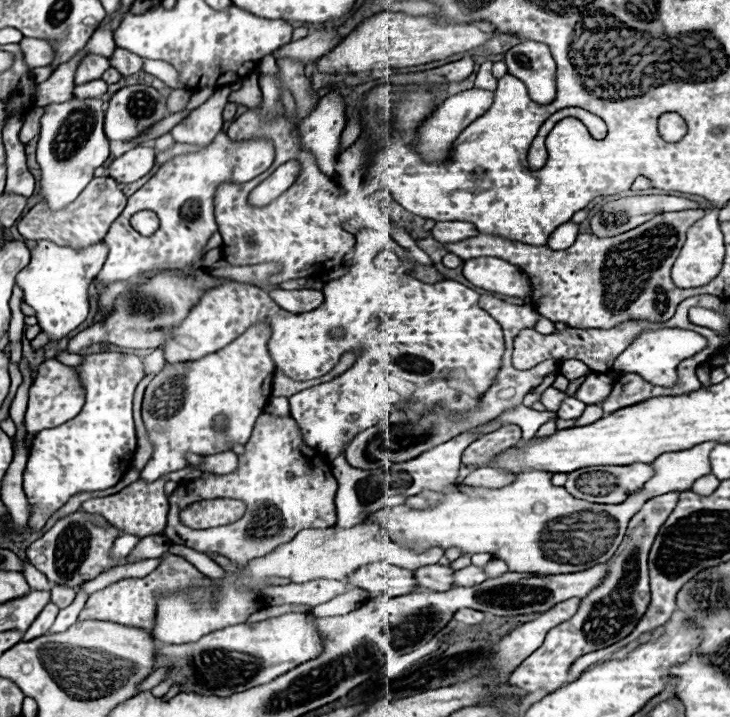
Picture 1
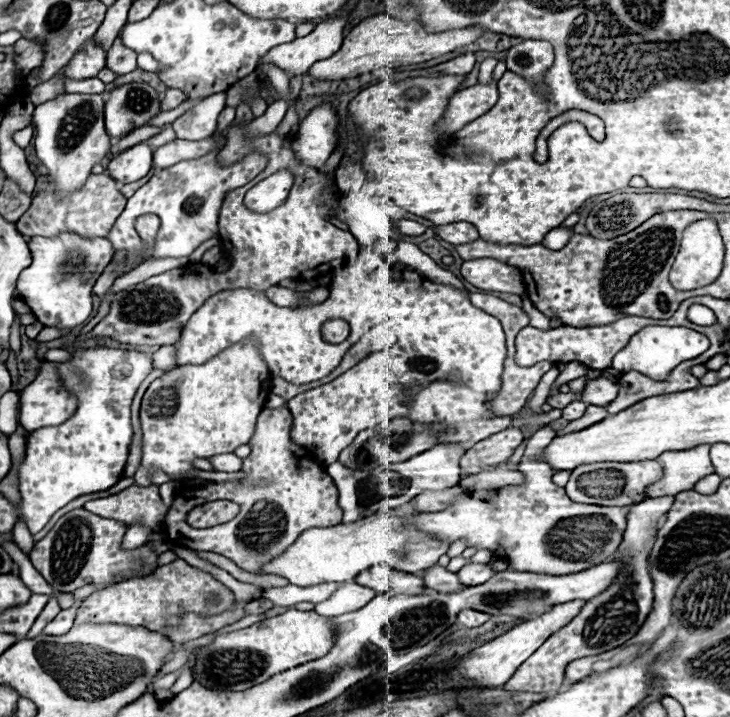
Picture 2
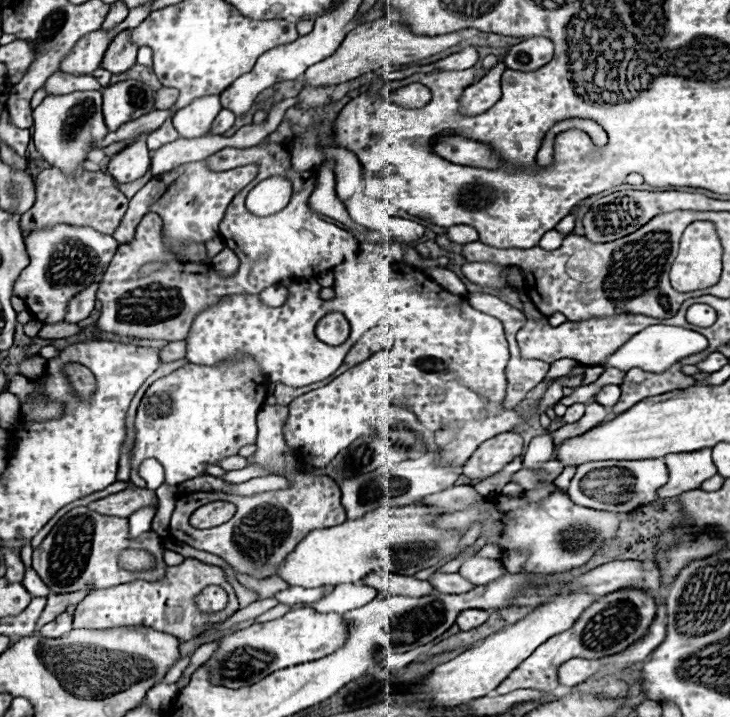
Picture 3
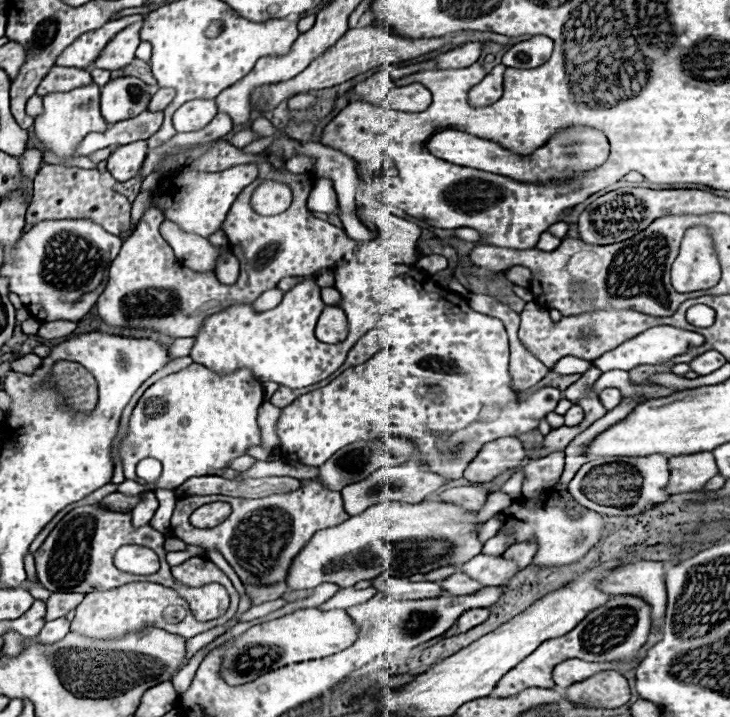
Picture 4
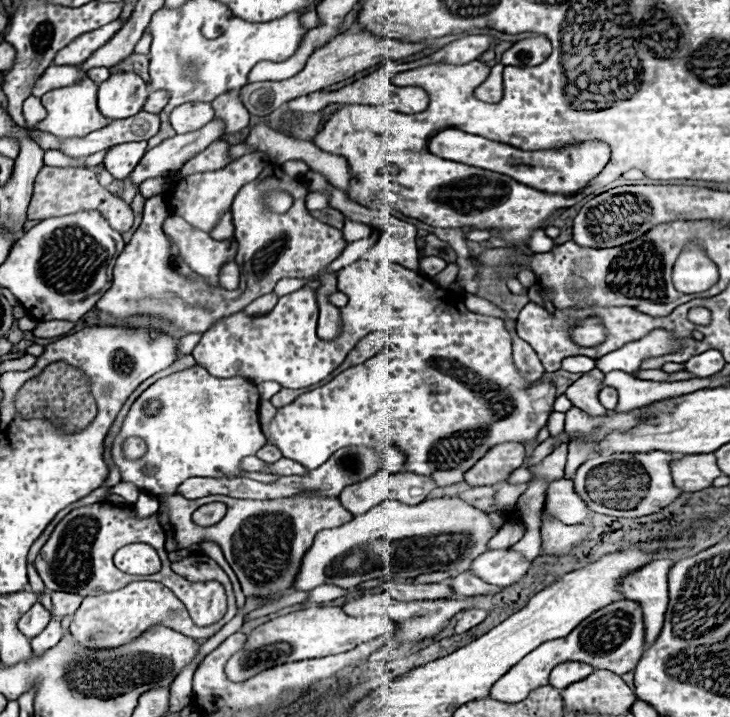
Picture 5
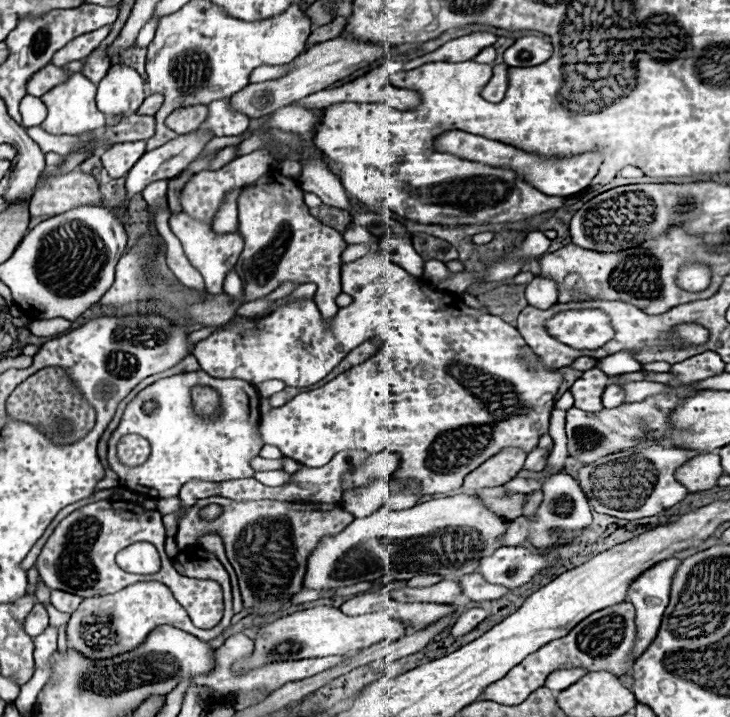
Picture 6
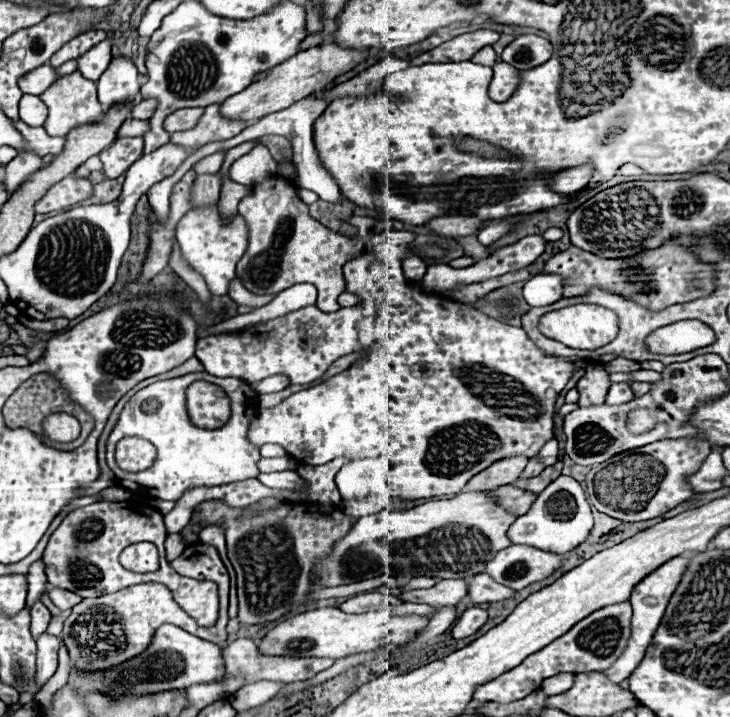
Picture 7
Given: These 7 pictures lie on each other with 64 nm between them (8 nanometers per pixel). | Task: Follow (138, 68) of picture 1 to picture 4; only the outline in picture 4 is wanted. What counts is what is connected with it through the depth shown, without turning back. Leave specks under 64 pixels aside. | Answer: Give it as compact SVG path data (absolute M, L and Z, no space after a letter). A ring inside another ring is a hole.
M132 24L124 28L124 32L118 32L110 44L104 48L104 52L94 62L94 68L117 70L128 66L134 60L134 52L140 44L140 24Z

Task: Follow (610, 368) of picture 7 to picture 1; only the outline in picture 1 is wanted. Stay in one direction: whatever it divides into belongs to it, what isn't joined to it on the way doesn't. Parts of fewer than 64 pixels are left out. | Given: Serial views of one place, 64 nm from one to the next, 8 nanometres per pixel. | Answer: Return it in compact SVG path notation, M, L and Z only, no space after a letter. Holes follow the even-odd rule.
M662 328L662 330L654 330L654 332L644 332L616 358L612 370L620 372L620 374L638 374L638 376L642 376L646 382L650 382L654 386L672 388L678 382L676 366L684 358L696 354L700 348L702 348L700 336L694 334L694 332L688 332L688 330Z

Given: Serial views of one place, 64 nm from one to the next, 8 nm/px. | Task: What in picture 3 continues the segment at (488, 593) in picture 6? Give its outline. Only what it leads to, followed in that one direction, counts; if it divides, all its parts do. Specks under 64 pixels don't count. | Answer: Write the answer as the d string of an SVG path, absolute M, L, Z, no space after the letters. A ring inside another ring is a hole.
M434 572L428 582L442 594L464 594L474 588L474 584L468 584L460 574L442 574Z

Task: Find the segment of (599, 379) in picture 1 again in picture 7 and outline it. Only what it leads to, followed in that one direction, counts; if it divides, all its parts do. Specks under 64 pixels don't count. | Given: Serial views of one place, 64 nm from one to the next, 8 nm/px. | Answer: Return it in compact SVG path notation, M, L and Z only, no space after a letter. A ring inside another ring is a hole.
M612 384L608 394L606 394L606 404L616 406L616 404L624 404L624 402L628 402L632 398L634 398L634 394L632 394L628 384Z

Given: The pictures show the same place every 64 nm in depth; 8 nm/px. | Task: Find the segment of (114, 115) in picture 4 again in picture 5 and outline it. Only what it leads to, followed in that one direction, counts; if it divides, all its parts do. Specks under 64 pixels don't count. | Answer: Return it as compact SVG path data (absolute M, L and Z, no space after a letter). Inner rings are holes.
M132 72L112 74L98 90L98 108L110 120L138 114L148 98L148 84Z

